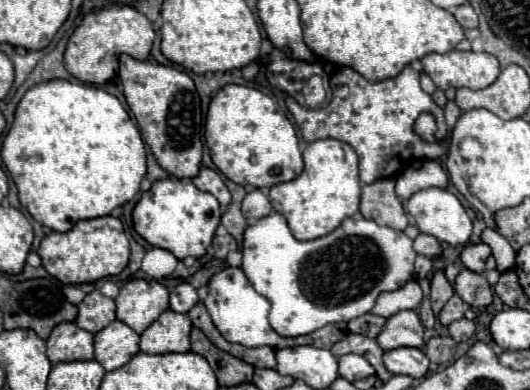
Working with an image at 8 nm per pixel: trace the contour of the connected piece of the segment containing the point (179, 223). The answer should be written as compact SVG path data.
M162 178L152 184L148 192L142 192L140 202L132 212L136 232L152 246L174 252L178 260L188 256L200 258L212 244L212 236L220 224L220 206L210 192L198 190L190 178Z

